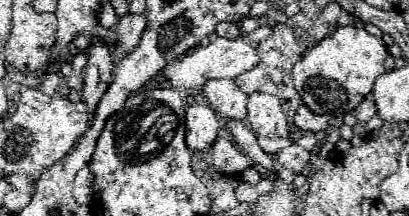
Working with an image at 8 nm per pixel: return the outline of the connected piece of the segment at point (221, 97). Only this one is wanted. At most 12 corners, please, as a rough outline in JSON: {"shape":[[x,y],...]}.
{"shape":[[209,79],[205,97],[221,119],[243,119],[247,93],[233,79]]}

